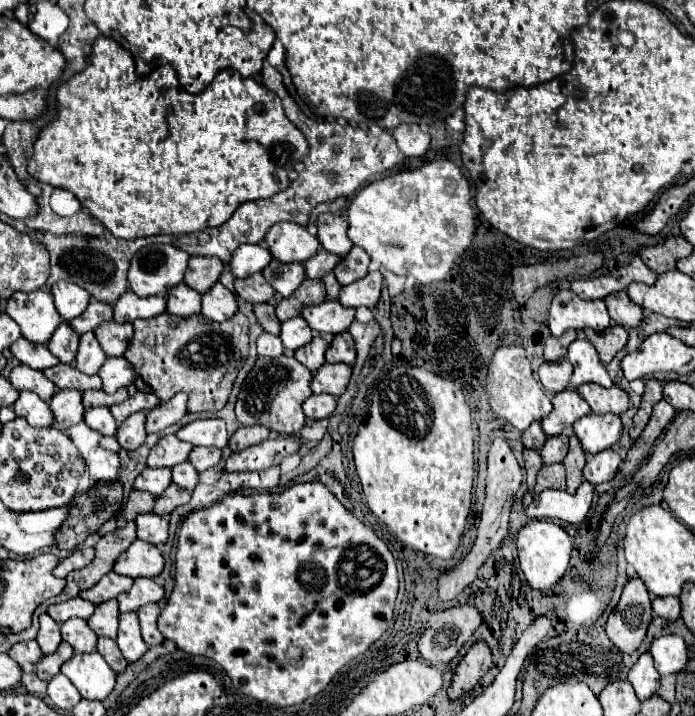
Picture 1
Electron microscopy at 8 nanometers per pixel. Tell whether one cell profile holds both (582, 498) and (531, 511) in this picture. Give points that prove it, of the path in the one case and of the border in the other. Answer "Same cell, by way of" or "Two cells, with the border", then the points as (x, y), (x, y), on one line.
Same cell, by way of (580, 501)

